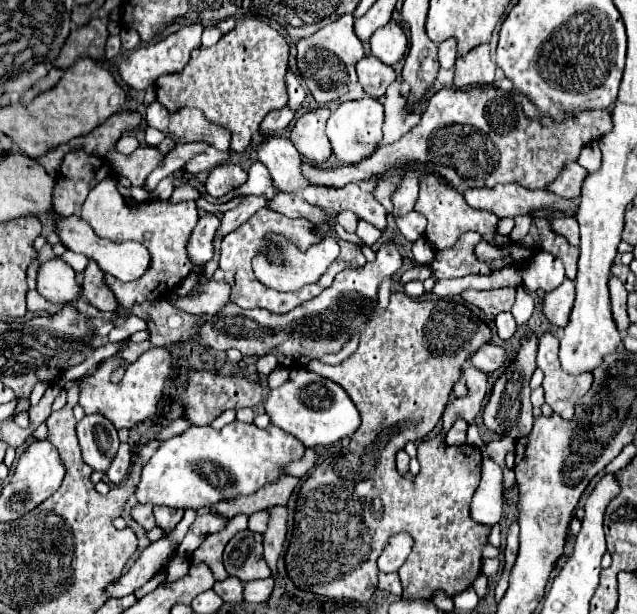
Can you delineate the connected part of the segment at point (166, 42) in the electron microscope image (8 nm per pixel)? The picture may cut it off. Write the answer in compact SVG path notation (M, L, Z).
M193 23L187 27L181 27L175 33L169 33L161 39L155 39L151 43L145 43L141 47L137 47L121 65L119 65L119 75L123 79L123 83L127 83L131 89L137 91L145 91L147 87L155 85L155 81L161 75L169 75L169 73L177 73L185 67L185 63L189 61L189 55L193 49L197 49L201 45L201 33L203 33L205 25L203 23Z

